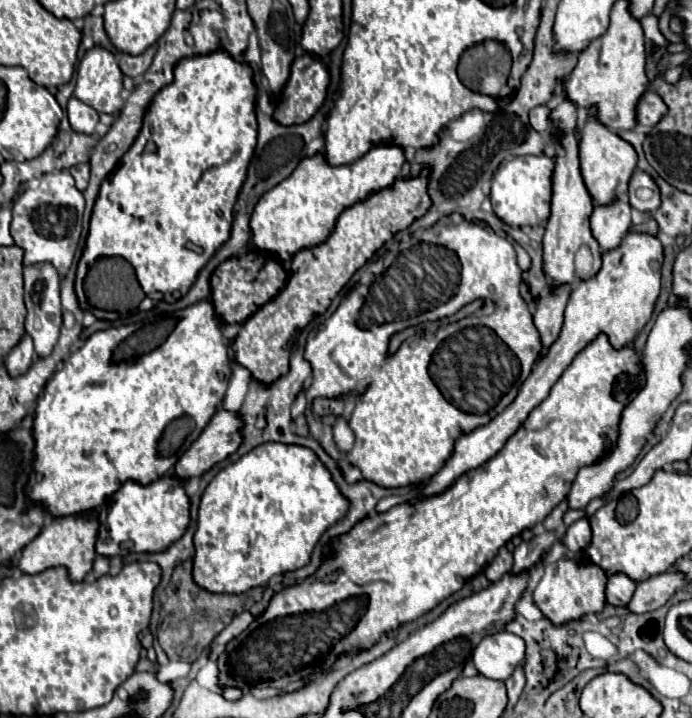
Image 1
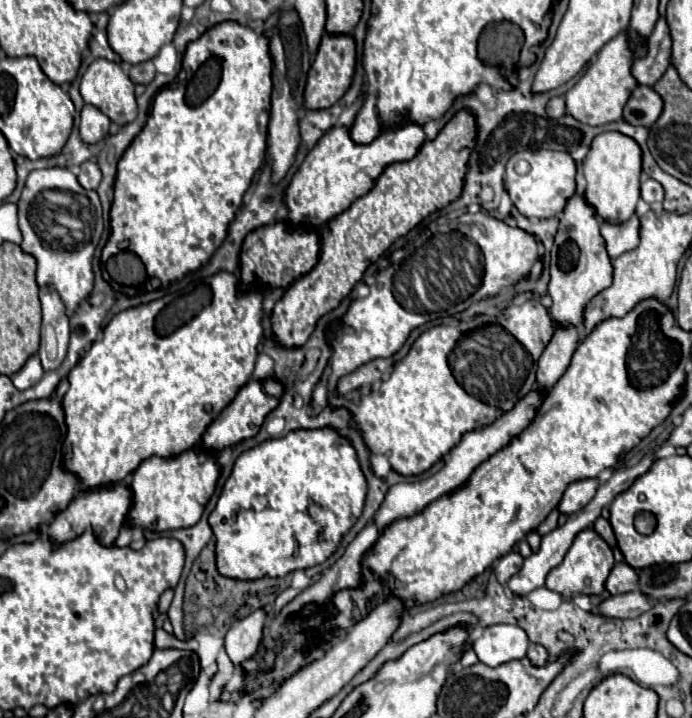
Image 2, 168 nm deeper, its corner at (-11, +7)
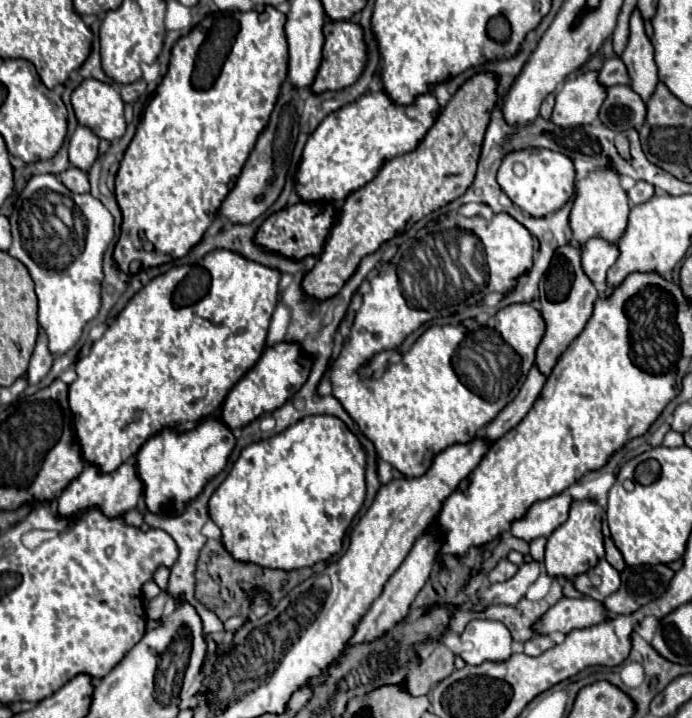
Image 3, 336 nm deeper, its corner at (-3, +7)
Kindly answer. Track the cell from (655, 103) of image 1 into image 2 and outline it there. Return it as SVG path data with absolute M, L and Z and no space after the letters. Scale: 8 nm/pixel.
M637 86L623 108L623 120L633 126L649 128L659 118L661 110L663 100L655 96L655 90L649 86Z

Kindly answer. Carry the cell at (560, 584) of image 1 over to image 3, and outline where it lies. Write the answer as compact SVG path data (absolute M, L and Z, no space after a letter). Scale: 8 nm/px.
M591 500L573 502L569 518L561 524L549 538L545 548L545 570L551 578L575 578L583 572L595 568L595 564L605 556L603 550L603 534L601 534L601 508Z

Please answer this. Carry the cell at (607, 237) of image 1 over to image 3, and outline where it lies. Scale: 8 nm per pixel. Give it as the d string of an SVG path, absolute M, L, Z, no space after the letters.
M591 238L583 246L581 264L585 274L591 278L591 282L597 286L597 290L603 290L605 284L605 272L617 262L619 248L615 242Z

